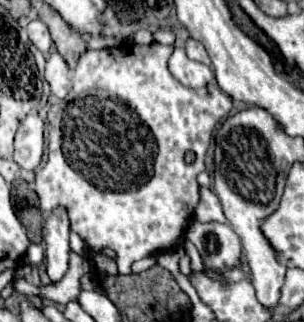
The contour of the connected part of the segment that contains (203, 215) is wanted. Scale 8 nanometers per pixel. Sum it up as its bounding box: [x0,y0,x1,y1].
[194,189,228,223]

